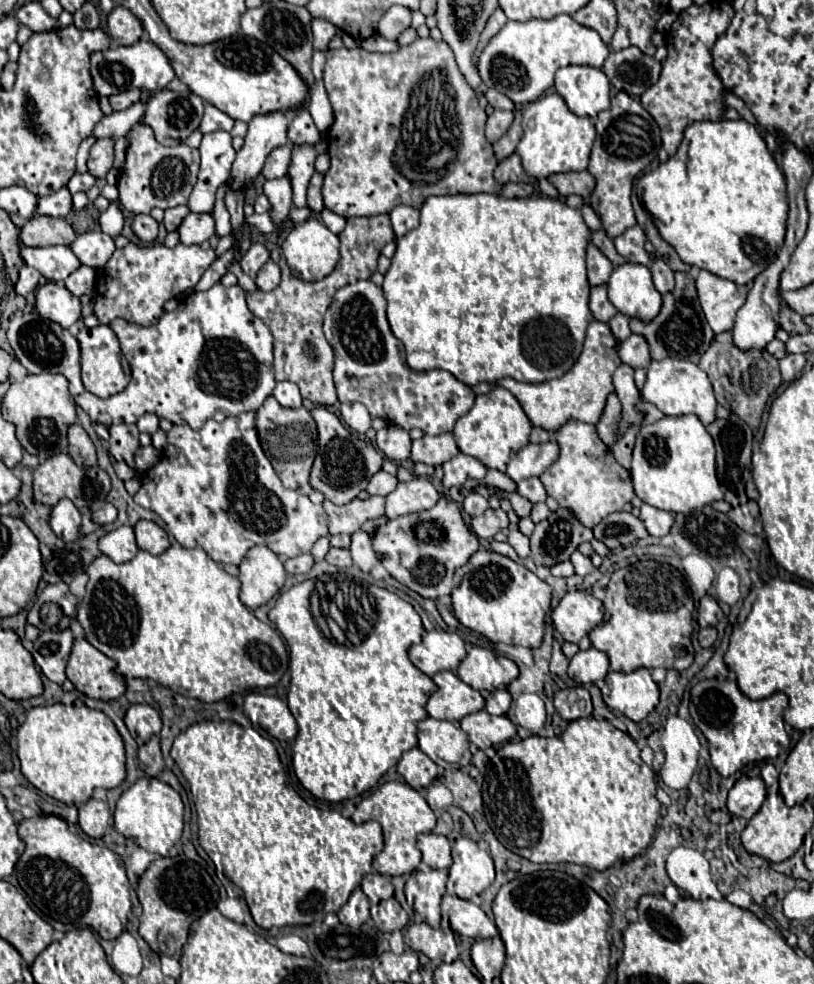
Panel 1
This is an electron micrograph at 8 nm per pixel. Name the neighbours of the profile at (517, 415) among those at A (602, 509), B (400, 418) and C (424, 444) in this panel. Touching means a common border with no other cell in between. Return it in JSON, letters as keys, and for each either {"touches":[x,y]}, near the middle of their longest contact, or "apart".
{"A":{"touches":[529,434]},"B":{"touches":[464,413]},"C":{"touches":[455,442]}}

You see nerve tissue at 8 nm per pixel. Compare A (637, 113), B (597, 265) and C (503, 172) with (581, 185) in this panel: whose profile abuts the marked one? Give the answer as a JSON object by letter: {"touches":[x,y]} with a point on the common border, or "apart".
{"A":{"touches":[594,185]},"B":"apart","C":"apart"}

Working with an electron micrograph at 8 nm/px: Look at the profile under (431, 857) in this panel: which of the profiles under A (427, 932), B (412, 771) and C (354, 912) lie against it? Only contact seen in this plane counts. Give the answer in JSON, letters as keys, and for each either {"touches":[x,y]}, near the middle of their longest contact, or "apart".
{"A":"apart","B":"apart","C":"apart"}

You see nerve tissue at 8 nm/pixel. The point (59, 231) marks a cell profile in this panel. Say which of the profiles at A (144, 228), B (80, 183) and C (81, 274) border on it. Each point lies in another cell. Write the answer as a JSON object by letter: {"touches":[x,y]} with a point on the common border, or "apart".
{"A":"apart","B":"apart","C":"apart"}

